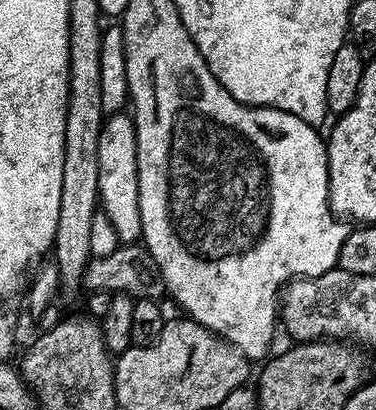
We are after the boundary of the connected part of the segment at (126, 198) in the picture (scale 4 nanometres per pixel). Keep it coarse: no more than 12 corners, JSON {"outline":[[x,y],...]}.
{"outline":[[108,114],[97,145],[102,214],[131,245],[142,236],[137,133]]}

